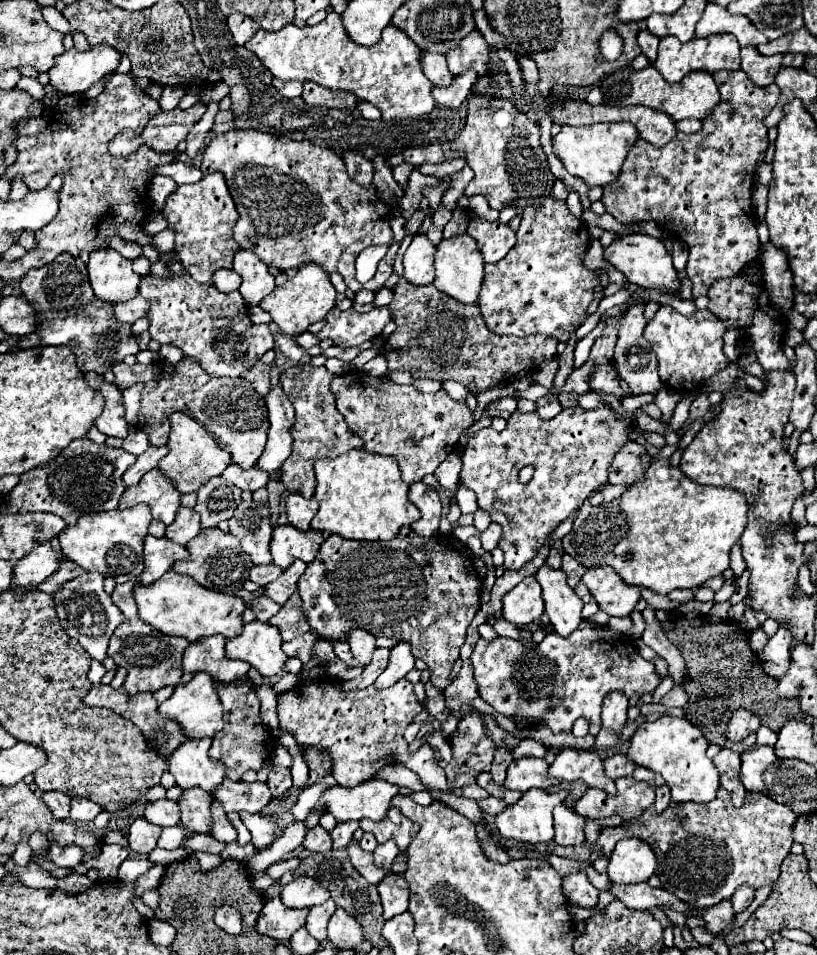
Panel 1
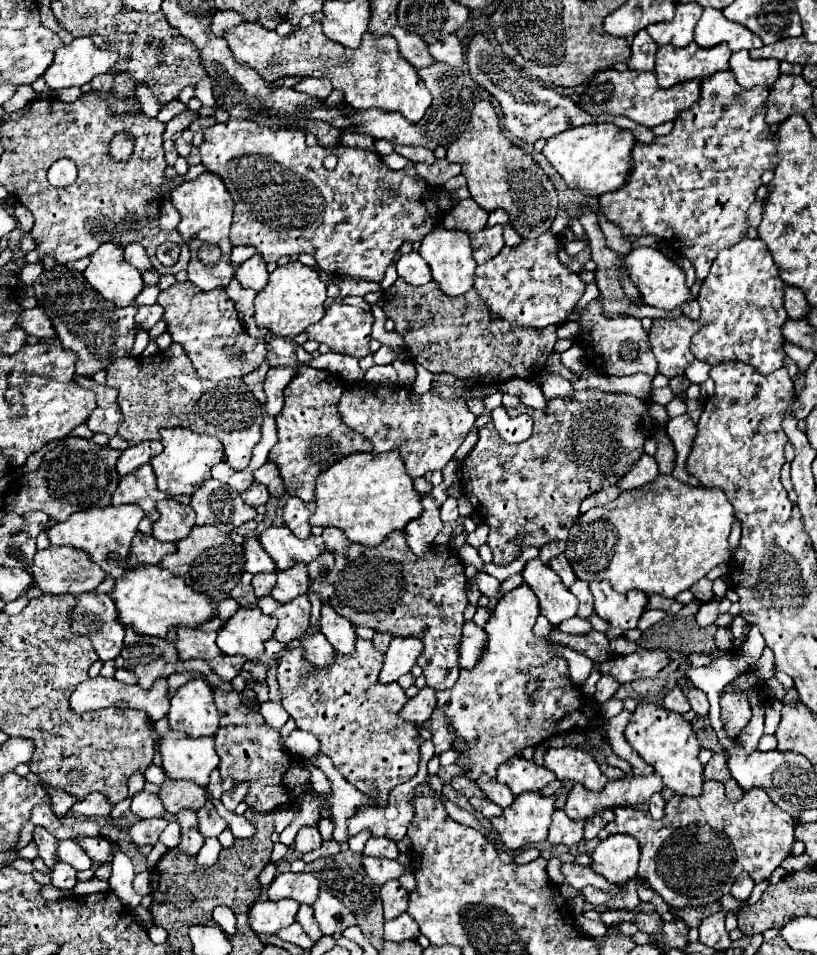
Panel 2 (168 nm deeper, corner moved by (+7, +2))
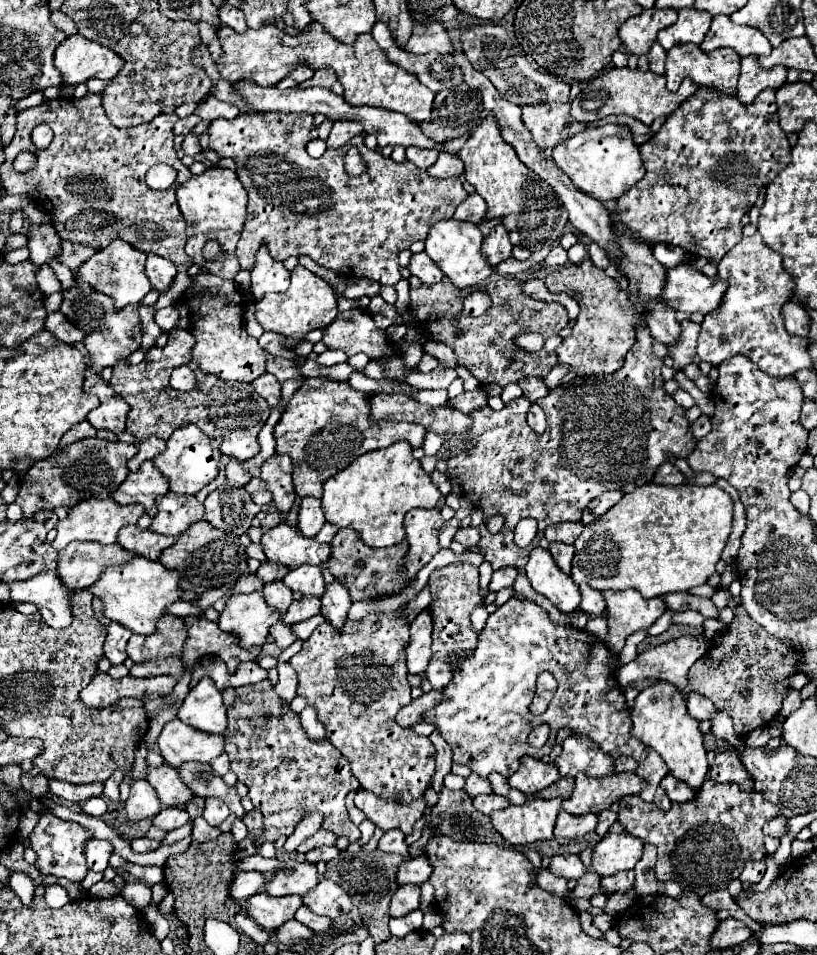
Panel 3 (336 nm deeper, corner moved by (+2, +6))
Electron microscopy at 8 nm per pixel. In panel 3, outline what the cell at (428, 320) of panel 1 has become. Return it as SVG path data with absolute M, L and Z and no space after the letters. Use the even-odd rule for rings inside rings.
M490 275L482 285L474 289L458 289L452 285L448 277L440 283L426 285L418 277L410 277L410 311L418 317L418 321L430 329L436 341L446 343L456 353L458 365L466 367L482 385L496 383L500 387L508 383L516 383L522 377L538 377L544 379L550 369L558 363L556 353L524 353L514 345L514 335L524 331L540 333L542 337L558 335L560 329L568 325L568 313L560 303L544 303L536 301L520 289L518 279L504 279L500 275ZM484 291L492 299L492 307L482 317L464 317L464 299L474 293Z

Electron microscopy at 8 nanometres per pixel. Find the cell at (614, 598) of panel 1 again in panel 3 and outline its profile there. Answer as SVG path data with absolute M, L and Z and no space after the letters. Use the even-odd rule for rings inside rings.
M634 589L628 591L604 591L604 599L608 603L608 637L604 643L610 651L620 653L624 641L630 633L648 629L664 611L664 599L642 599L642 595Z

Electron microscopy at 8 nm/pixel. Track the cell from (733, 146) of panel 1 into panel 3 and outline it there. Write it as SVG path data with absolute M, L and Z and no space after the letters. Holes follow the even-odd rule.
M698 89L672 115L662 129L640 147L646 175L628 193L618 199L616 219L644 243L672 243L678 247L696 247L696 255L718 263L742 239L742 215L756 203L760 191L790 161L790 143L778 125L776 91L766 89L752 105L742 105L738 97L718 95L710 89Z

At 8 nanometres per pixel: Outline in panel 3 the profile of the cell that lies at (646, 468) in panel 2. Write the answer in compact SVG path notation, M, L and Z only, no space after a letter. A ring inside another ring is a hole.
M664 463L664 465L660 465L660 469L658 469L656 477L654 477L654 483L658 483L658 485L684 485L686 479L678 471L676 465Z

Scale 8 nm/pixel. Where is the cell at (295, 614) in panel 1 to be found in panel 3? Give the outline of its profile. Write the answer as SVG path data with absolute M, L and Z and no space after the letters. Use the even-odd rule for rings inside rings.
M302 597L298 601L292 601L288 613L282 617L286 625L294 625L294 623L300 623L304 619L310 619L314 615L320 613L320 599L318 597Z

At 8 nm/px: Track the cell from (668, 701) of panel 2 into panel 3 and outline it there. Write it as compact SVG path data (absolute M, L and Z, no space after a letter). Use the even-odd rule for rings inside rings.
M690 693L686 695L686 705L688 705L688 713L698 719L698 721L704 721L704 719L712 719L714 713L716 713L716 707L712 701L708 701L706 697L702 697L700 693Z

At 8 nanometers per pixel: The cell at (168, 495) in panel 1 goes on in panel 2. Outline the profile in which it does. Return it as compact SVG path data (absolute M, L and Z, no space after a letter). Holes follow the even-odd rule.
M141 465L139 469L135 469L131 475L125 475L119 481L117 491L113 493L111 503L113 505L123 505L123 503L135 503L139 505L145 515L151 521L157 521L159 513L157 513L157 503L167 499L169 495L165 495L163 491L157 489L155 483L155 473L151 469L151 465Z

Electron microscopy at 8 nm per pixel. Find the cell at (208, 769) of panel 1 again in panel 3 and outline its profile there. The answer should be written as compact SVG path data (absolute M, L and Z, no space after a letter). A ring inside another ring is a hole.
M174 717L164 725L158 737L158 749L170 767L178 767L184 761L210 763L224 751L224 737L204 733Z

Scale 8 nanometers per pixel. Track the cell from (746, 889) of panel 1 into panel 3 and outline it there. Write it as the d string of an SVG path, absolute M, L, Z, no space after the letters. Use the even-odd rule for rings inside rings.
M748 861L740 873L742 883L758 883L764 877L766 871L766 861Z

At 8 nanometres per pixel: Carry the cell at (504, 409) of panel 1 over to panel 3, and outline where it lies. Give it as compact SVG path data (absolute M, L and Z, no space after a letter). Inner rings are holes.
M482 387L474 389L474 391L464 391L460 393L456 399L450 399L450 403L446 403L452 409L458 409L462 413L470 413L472 409L480 409L486 405L486 391Z

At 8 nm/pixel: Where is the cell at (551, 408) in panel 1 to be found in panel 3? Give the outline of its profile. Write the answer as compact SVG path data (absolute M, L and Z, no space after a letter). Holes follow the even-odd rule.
M524 377L522 381L518 381L518 385L522 387L524 397L526 397L526 399L530 399L532 403L548 395L548 387L546 387L546 385L544 385L544 381L542 381L542 379L538 379L538 377Z

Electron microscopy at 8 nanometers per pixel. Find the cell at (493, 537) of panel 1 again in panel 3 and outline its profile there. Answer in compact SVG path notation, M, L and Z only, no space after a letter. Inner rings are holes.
M474 527L458 529L458 531L456 531L456 535L454 535L454 541L462 543L464 547L476 547L478 539L480 539L480 533L478 533L478 529L474 529Z

